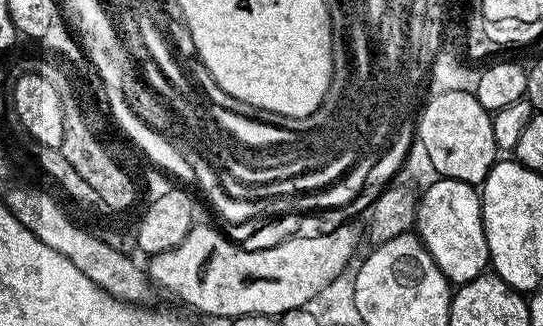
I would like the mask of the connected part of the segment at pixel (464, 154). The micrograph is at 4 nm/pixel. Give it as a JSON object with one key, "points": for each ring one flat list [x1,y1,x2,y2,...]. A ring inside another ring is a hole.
{"points":[[469,92,435,93,424,102,417,120,417,139,423,142,423,151,436,176,472,185,487,180,491,166,497,162,491,117,492,112,484,109,475,94]]}

